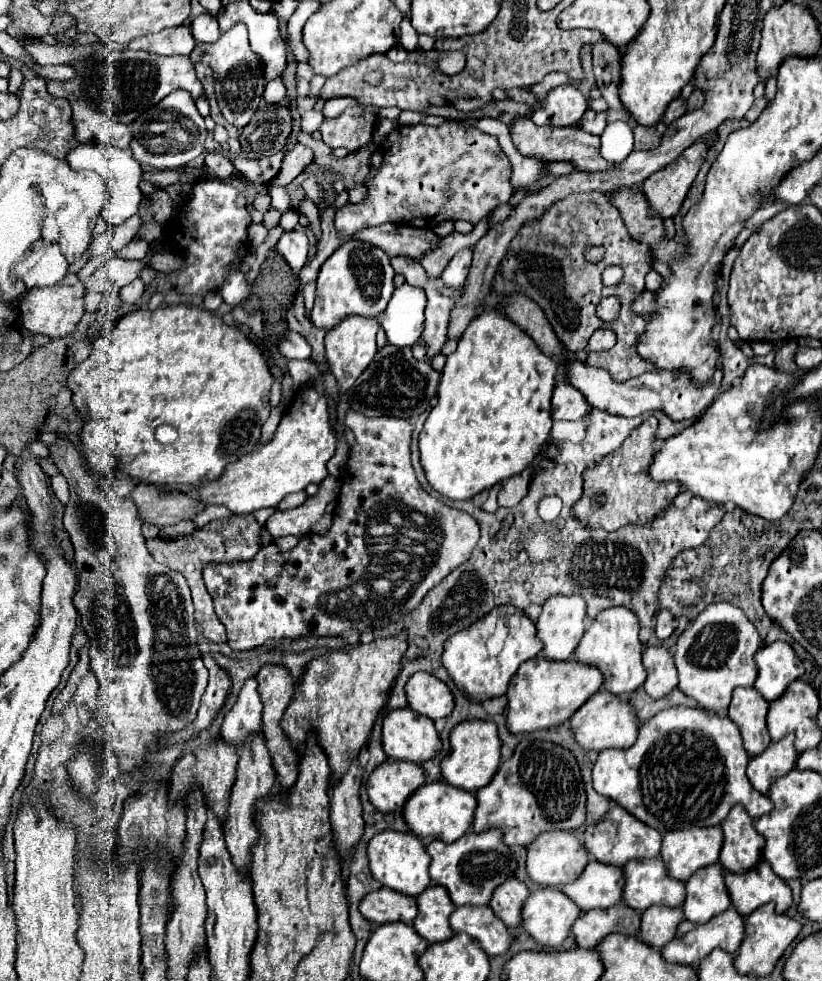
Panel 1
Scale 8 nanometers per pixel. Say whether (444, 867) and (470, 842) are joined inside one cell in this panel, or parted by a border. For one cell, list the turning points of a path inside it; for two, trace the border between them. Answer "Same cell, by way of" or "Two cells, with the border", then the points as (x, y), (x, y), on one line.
Same cell, by way of (444, 863)

